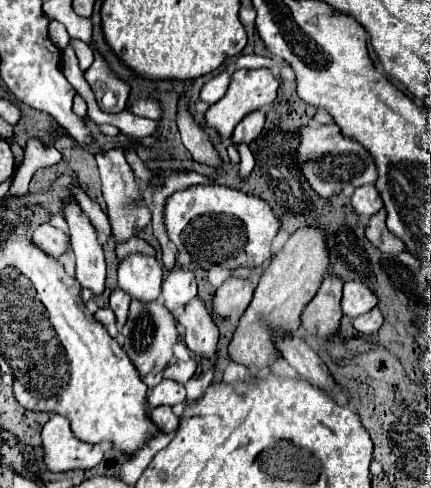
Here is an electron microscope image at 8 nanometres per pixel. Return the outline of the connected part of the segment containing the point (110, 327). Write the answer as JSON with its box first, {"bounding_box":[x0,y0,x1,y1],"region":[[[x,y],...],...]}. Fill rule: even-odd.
{"bounding_box":[96,308,118,338],"region":[[[100,308],[96,314],[96,320],[110,332],[110,336],[112,338],[116,338],[118,336],[118,328],[116,328],[116,316],[114,316],[114,312],[110,310],[110,308]]]}

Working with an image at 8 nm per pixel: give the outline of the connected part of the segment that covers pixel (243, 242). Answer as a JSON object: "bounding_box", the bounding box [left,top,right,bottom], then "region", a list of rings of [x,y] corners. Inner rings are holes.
{"bounding_box":[164,186,280,270],"region":[[[192,186],[166,200],[164,220],[178,252],[188,252],[192,262],[208,270],[218,264],[226,270],[262,266],[272,260],[272,240],[280,232],[280,220],[258,196],[226,186]]]}

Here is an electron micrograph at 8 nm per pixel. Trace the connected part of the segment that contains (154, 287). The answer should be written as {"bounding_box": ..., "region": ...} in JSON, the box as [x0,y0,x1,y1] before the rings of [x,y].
{"bounding_box":[118,252,164,302],"region":[[[134,252],[118,262],[118,286],[140,302],[158,298],[162,278],[164,272],[156,256]]]}

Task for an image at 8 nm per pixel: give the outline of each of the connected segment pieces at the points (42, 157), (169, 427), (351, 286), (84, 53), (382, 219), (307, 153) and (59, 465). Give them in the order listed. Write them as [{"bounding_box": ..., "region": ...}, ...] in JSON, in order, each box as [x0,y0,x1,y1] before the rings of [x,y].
[{"bounding_box":[8,138,62,200],"region":[[[32,138],[28,140],[28,146],[24,150],[24,164],[20,166],[18,170],[18,176],[10,188],[10,196],[8,200],[12,198],[20,198],[26,194],[28,190],[28,184],[34,176],[34,172],[42,166],[54,166],[62,160],[62,154],[54,148],[54,146],[44,146],[38,138]]]},{"bounding_box":[148,406,178,432],"region":[[[158,406],[148,414],[160,432],[174,432],[178,428],[178,416],[172,412],[170,406]]]},{"bounding_box":[342,280,378,318],"region":[[[358,280],[344,284],[344,296],[342,296],[342,312],[350,318],[356,318],[360,314],[370,312],[378,304],[378,298],[370,288]]]},{"bounding_box":[70,40,94,72],"region":[[[70,40],[70,44],[72,44],[72,42],[74,42],[76,56],[78,56],[78,60],[80,60],[80,70],[86,72],[86,70],[90,68],[90,64],[94,62],[94,52],[92,52],[92,48],[90,48],[88,44],[84,44],[84,42],[80,42],[80,40]]]},{"bounding_box":[366,210,406,254],"region":[[[380,210],[378,214],[374,214],[366,226],[366,238],[380,248],[386,254],[400,254],[402,250],[406,250],[406,246],[402,244],[402,240],[398,240],[398,236],[394,236],[388,228],[386,228],[386,210]]]},{"bounding_box":[298,124,378,198],"region":[[[310,124],[300,130],[298,166],[314,192],[318,192],[322,198],[330,198],[334,192],[340,192],[346,186],[358,188],[378,180],[378,170],[374,158],[370,158],[370,152],[358,140],[344,136],[336,124]]]},{"bounding_box":[42,416,102,472],"region":[[[52,416],[42,428],[44,462],[52,472],[88,470],[102,460],[102,444],[86,444],[72,436],[66,416]]]}]

